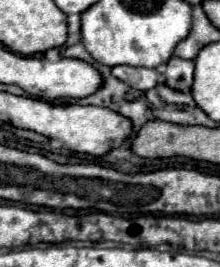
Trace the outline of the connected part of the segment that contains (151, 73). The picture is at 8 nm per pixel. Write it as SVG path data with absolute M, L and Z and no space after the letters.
M117 65L117 67L111 69L111 73L119 81L123 81L123 83L127 83L133 89L139 89L139 91L147 91L147 89L151 89L151 87L157 85L157 71L155 69Z

